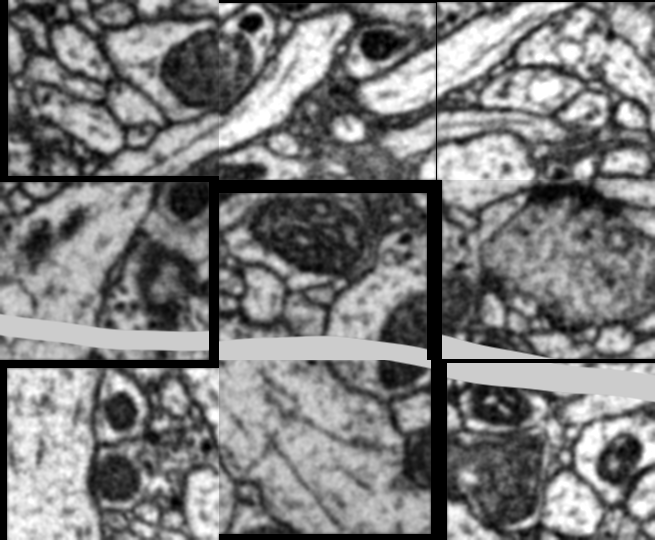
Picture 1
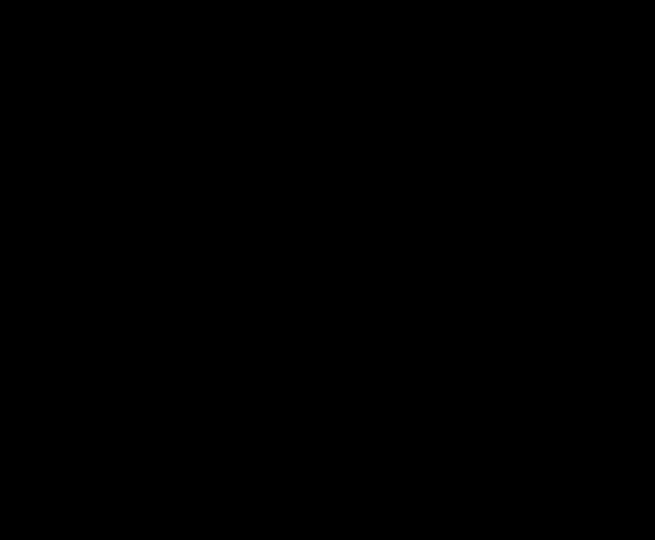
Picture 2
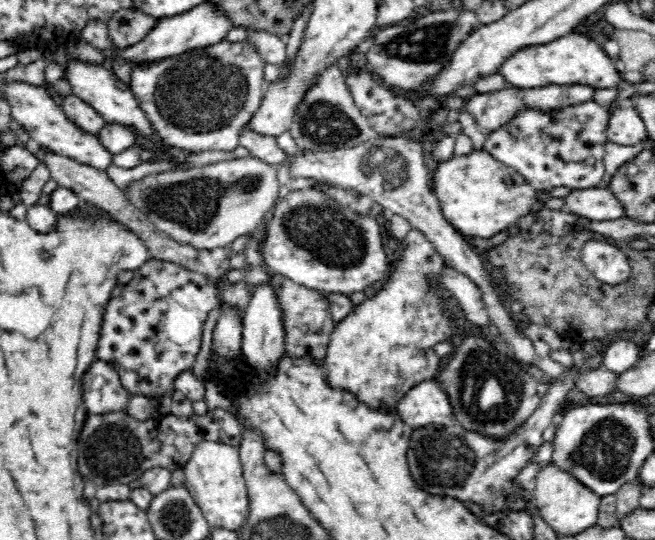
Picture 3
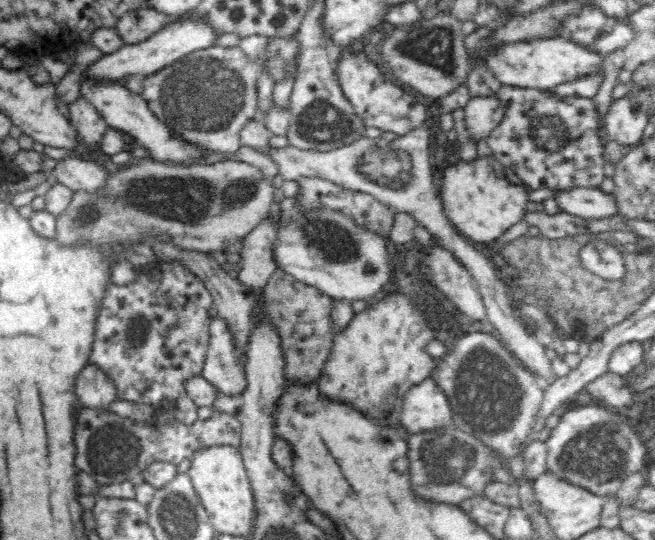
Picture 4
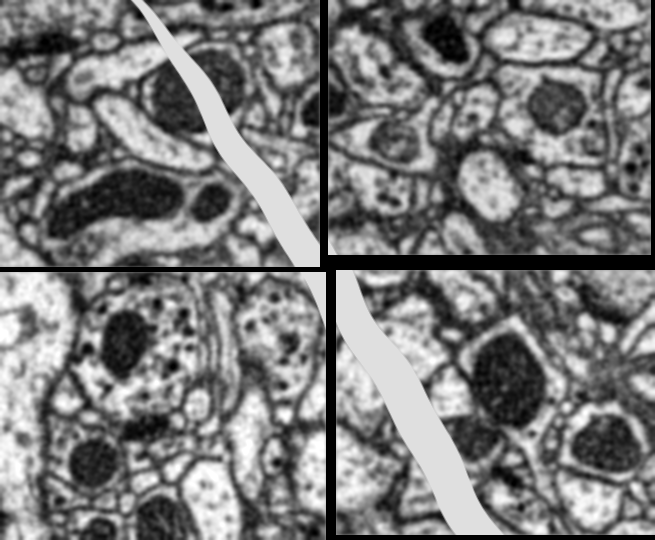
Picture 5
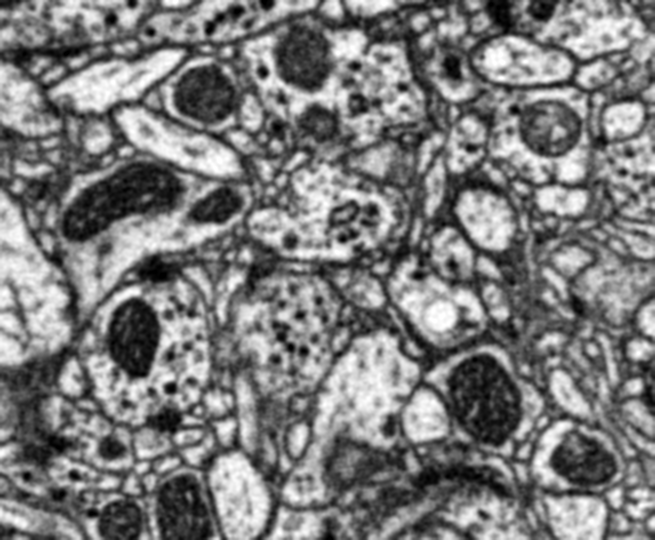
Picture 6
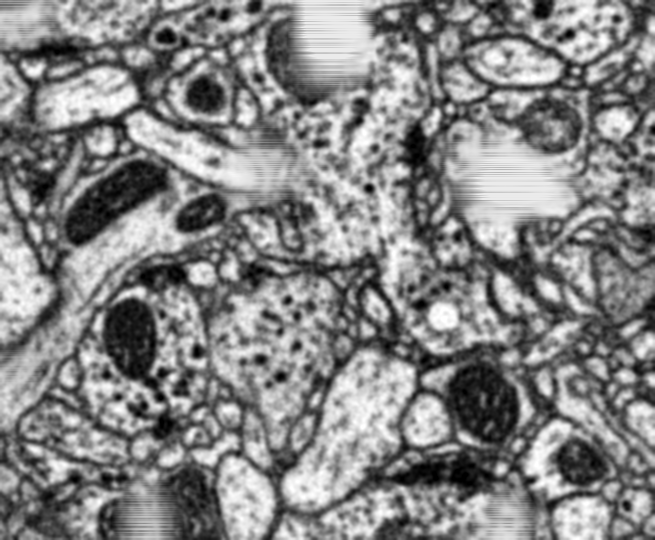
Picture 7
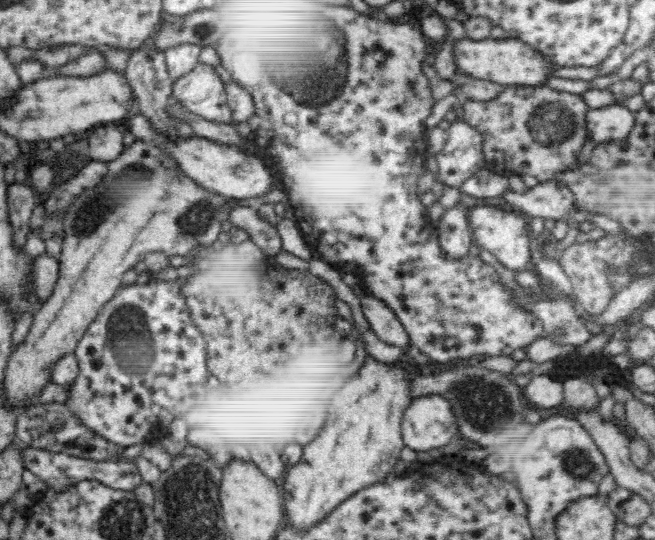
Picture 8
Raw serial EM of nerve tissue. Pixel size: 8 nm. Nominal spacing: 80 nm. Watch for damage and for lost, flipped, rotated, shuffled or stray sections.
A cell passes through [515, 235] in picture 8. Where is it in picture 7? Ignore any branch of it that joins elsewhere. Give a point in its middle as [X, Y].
[497, 228]

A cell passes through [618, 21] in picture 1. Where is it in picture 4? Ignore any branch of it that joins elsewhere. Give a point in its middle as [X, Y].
[646, 45]

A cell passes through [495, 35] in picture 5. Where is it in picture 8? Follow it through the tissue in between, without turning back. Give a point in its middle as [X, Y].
[511, 63]

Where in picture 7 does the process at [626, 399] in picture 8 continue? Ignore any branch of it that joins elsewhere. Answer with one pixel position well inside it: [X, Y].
[642, 417]

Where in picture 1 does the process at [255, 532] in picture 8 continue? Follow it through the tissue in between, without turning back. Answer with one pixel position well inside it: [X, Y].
[216, 511]

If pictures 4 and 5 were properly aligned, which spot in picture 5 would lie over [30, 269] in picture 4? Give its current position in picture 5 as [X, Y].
[20, 276]

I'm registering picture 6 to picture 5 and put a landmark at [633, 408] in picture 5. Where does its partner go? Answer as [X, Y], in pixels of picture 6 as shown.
[612, 421]

